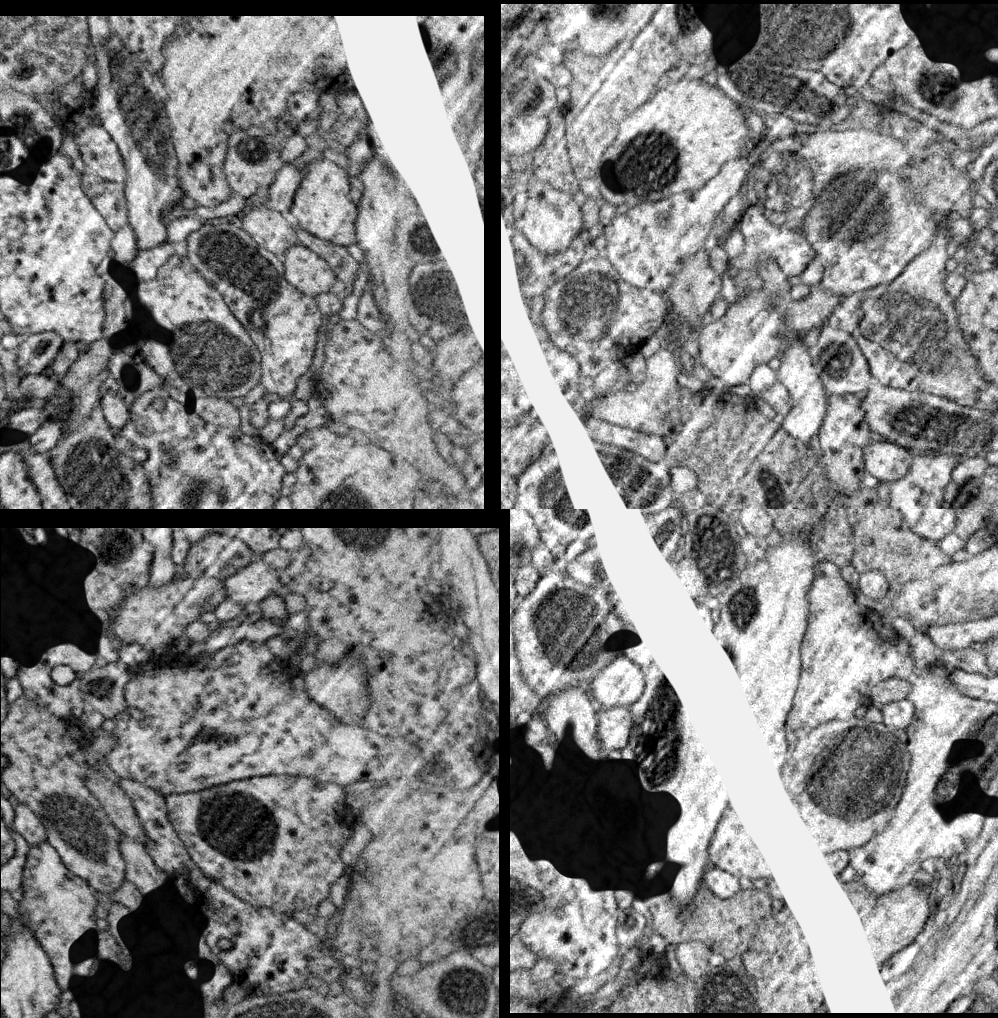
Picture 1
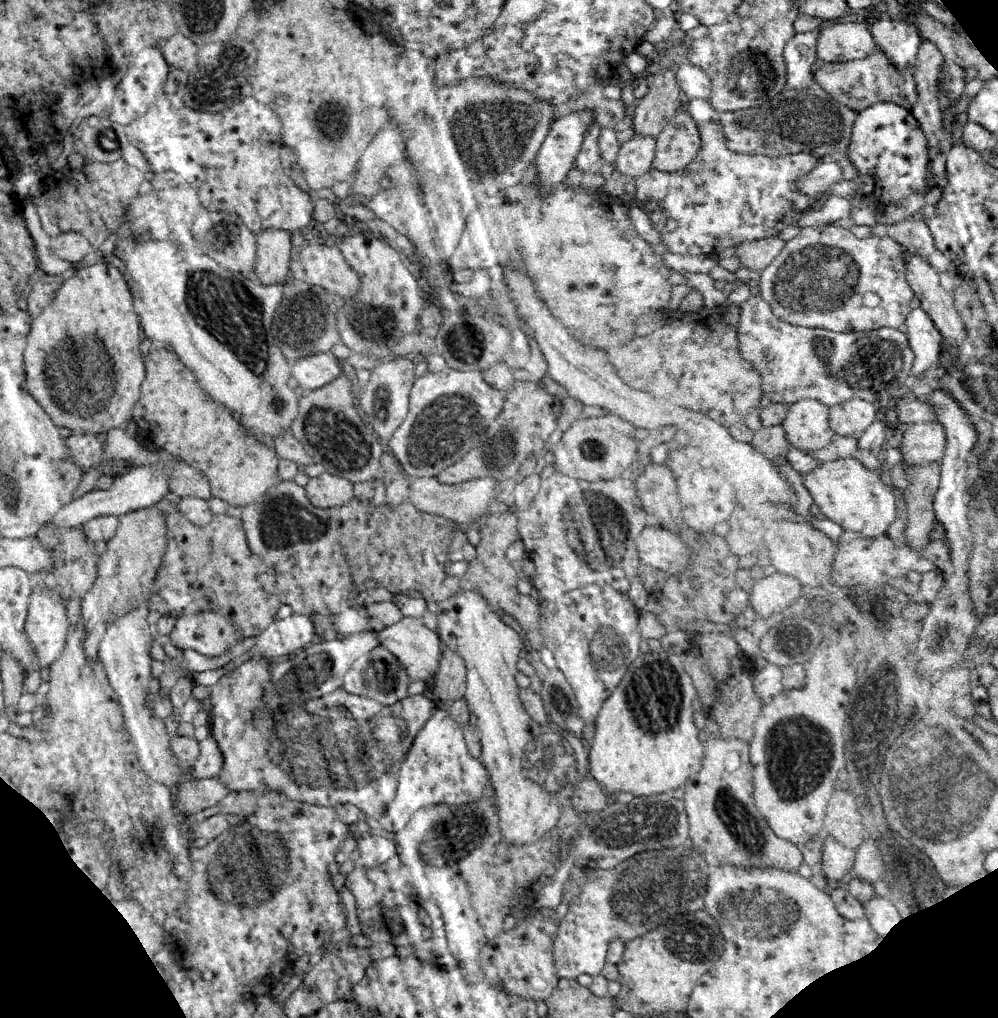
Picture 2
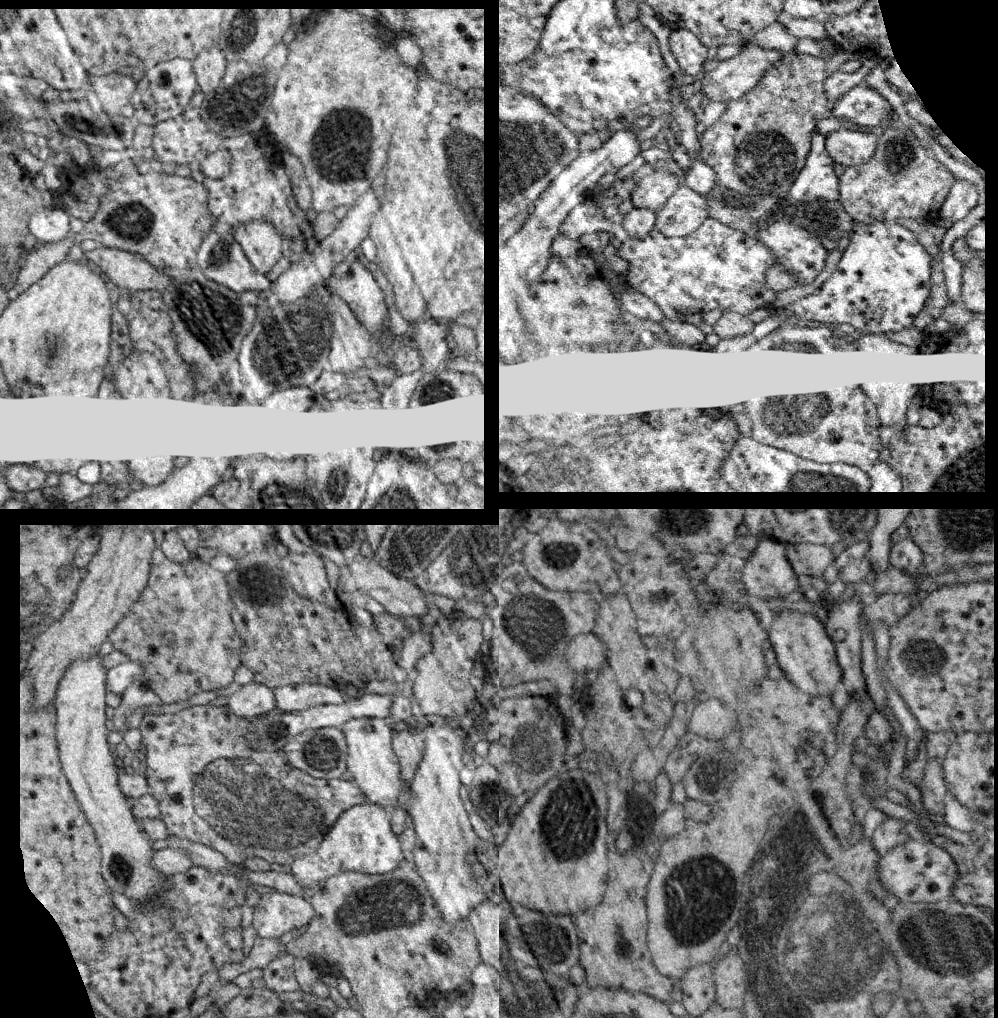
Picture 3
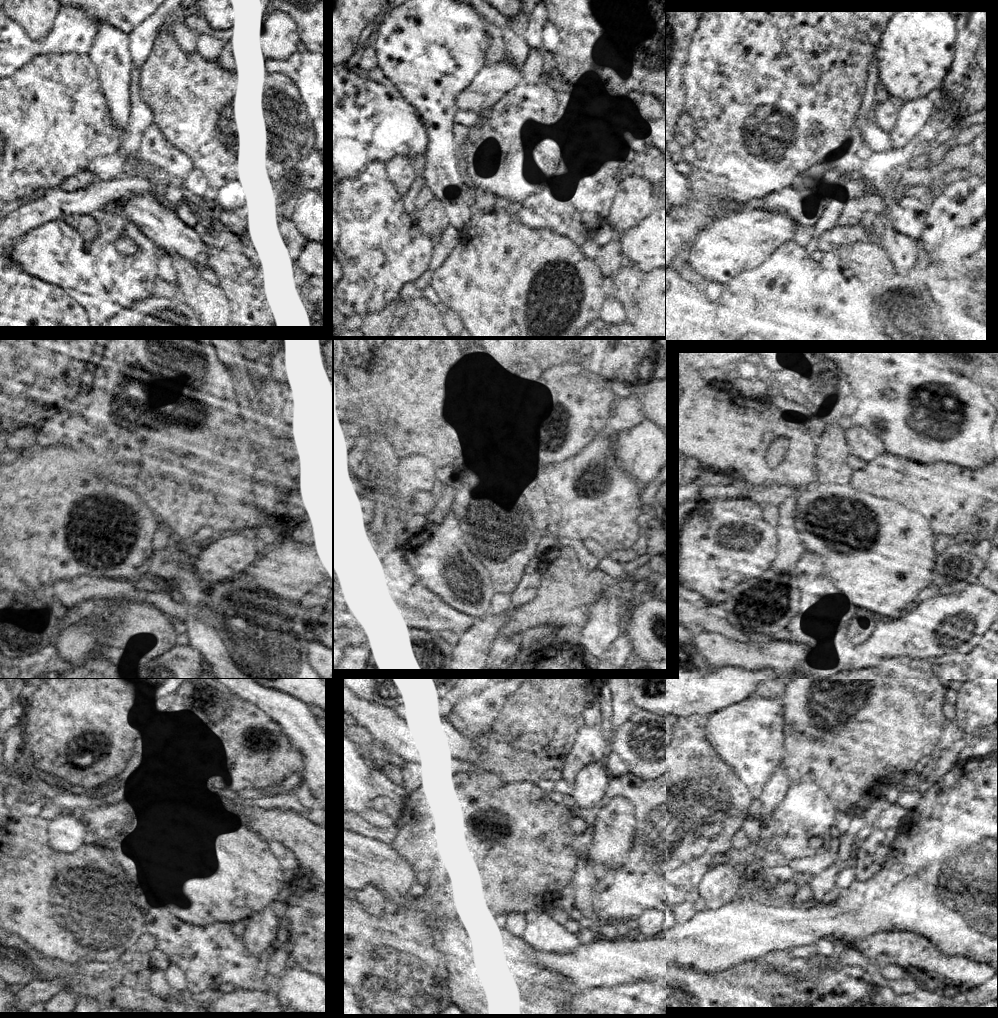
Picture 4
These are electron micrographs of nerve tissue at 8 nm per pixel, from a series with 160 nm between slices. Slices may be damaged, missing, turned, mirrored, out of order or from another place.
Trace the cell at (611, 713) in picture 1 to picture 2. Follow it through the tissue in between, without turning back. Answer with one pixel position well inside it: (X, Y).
(273, 247)

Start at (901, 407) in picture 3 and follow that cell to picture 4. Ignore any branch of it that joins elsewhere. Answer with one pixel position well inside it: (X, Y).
(490, 82)

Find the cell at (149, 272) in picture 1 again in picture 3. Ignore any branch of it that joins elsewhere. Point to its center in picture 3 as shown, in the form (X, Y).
(887, 486)

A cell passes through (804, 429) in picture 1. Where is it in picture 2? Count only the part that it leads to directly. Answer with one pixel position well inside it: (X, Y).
(417, 649)

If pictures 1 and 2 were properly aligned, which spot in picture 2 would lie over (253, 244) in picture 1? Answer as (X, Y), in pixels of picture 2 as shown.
(863, 399)

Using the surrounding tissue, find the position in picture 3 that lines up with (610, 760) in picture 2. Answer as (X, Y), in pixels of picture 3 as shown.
(514, 862)

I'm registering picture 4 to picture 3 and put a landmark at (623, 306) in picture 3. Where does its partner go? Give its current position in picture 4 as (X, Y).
(399, 308)

